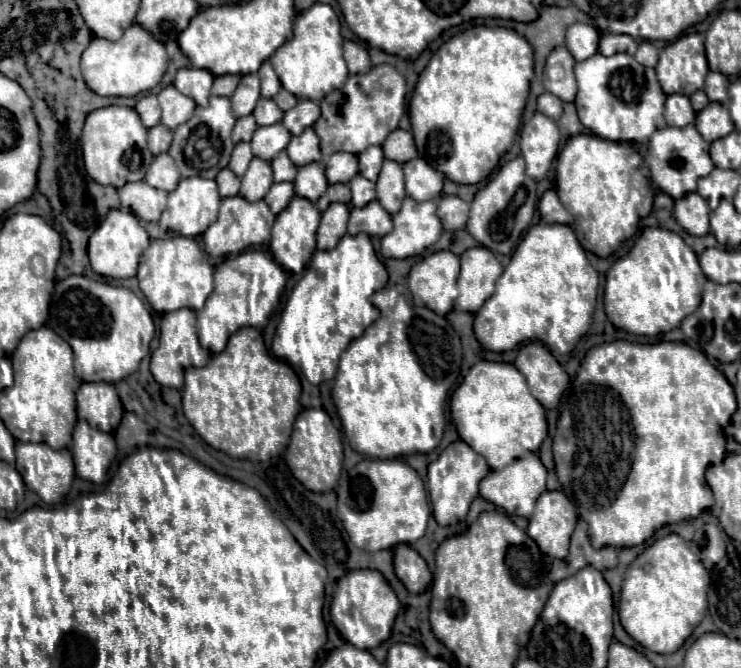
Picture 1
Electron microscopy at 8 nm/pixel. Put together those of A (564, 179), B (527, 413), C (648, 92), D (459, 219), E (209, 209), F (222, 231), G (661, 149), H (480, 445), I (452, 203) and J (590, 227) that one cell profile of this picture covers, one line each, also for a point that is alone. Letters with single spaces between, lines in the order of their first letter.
A J
B H
C
D I
E
F
G

